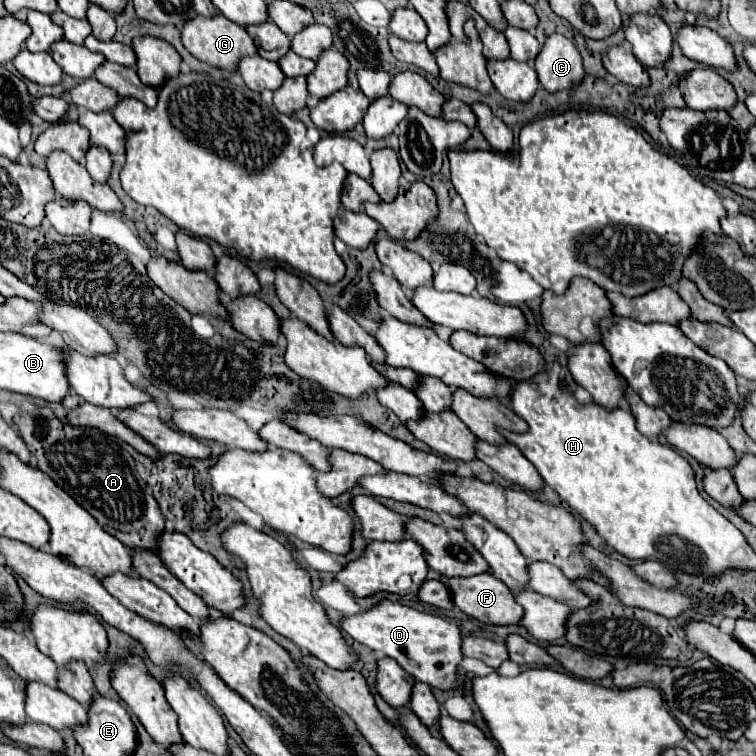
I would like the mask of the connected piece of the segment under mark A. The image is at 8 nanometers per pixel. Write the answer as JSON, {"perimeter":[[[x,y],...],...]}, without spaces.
{"perimeter":[[[40,408],[36,416],[16,414],[14,422],[28,450],[34,454],[36,466],[86,508],[104,530],[118,536],[118,540],[130,548],[156,548],[156,534],[164,530],[164,516],[150,488],[136,474],[134,458],[116,438],[94,428],[72,426],[56,418],[50,408]]]}

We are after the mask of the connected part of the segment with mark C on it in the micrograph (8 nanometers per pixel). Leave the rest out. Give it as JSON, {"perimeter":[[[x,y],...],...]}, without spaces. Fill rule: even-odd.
{"perimeter":[[[558,34],[548,36],[542,46],[536,58],[536,72],[540,84],[552,94],[578,86],[586,76],[580,52],[570,40]]]}

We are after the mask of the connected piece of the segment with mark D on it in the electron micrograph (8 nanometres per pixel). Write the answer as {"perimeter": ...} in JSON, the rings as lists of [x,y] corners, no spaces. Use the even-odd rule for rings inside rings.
{"perimeter":[[[384,598],[360,614],[344,616],[340,620],[340,628],[352,640],[368,646],[370,650],[376,650],[394,658],[416,680],[436,686],[440,690],[450,690],[454,686],[456,666],[462,658],[462,652],[460,652],[462,636],[454,622],[448,622],[434,614],[418,612],[414,608],[402,606],[400,602],[392,602]]]}

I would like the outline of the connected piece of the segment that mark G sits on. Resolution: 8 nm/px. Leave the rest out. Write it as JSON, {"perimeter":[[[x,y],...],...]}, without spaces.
{"perimeter":[[[218,14],[214,18],[194,18],[190,20],[184,28],[182,28],[182,42],[186,46],[186,50],[196,56],[200,62],[206,62],[210,66],[216,68],[224,68],[224,70],[238,70],[238,64],[244,56],[258,56],[258,46],[254,44],[254,40],[248,36],[248,32],[230,22],[226,16]]]}

